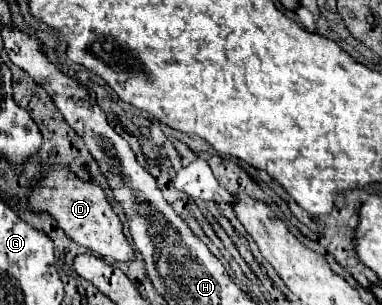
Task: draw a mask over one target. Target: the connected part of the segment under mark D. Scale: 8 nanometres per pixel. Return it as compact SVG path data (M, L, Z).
M49 166L45 178L35 188L29 202L35 210L49 212L73 242L93 250L97 256L105 258L107 262L133 260L135 252L129 246L129 242L125 240L121 222L119 222L117 214L111 210L111 206L107 204L103 190L95 184L81 182L73 172L69 172L69 168Z

